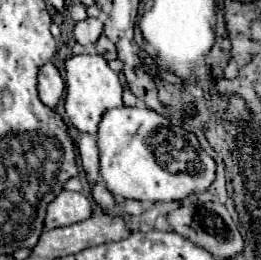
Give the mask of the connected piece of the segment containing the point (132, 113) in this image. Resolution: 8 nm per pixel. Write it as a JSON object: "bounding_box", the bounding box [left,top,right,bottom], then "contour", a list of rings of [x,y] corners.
{"bounding_box":[97,106,215,202],"contour":[[[123,106],[105,112],[97,130],[97,144],[101,152],[101,178],[117,198],[177,202],[209,190],[215,182],[215,160],[199,146],[197,136],[151,108]]]}

